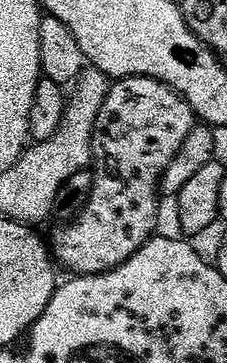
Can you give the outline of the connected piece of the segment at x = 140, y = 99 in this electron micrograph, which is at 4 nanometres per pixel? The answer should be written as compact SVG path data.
M122 77L114 80L112 84L110 84L109 94L106 97L106 102L103 103L102 110L99 111L98 121L95 123L94 127L92 156L95 158L95 172L93 174L93 190L89 196L89 202L85 204L84 209L80 210L80 212L74 216L77 218L75 218L70 225L61 225L54 231L53 241L51 237L51 252L54 258L59 262L62 270L70 269L70 274L73 275L106 273L115 267L119 267L127 259L131 259L131 255L135 255L150 241L154 234L158 232L157 197L159 198L161 177L167 171L167 167L171 163L171 159L175 159L175 155L179 151L179 147L183 147L183 143L187 139L187 135L191 135L194 124L195 114L193 108L190 107L188 102L181 97L180 93L177 93L170 85L165 85L162 81L156 81L150 77Z

